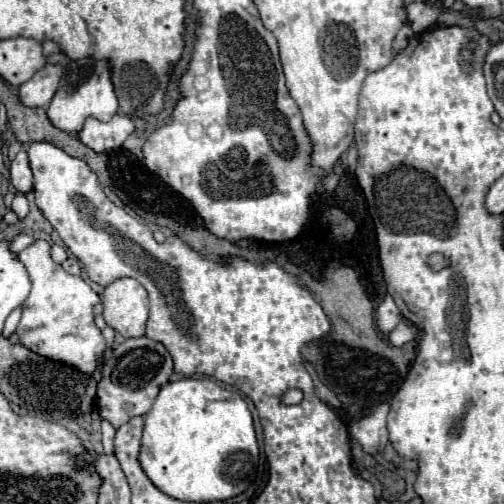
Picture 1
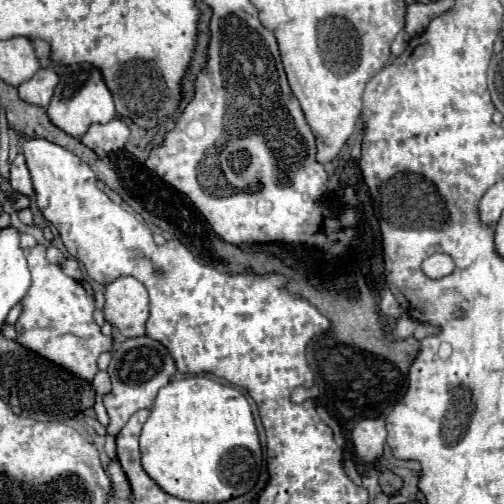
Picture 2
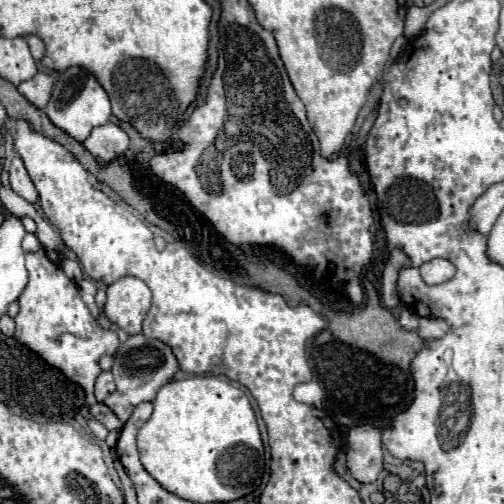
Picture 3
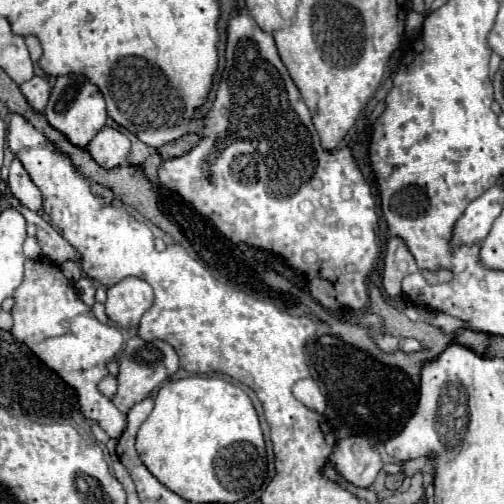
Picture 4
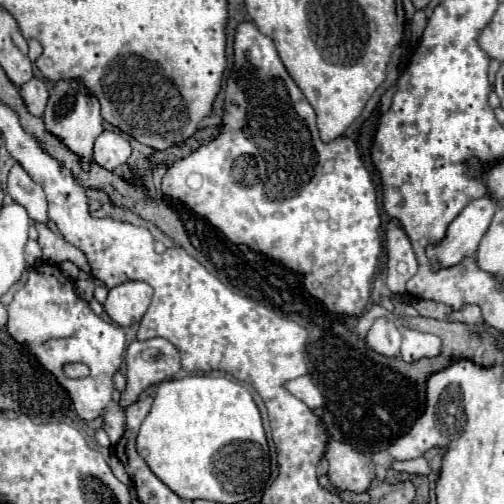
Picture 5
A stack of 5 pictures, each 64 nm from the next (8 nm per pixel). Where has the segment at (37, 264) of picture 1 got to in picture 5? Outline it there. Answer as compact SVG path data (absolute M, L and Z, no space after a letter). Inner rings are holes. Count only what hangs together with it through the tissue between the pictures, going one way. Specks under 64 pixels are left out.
M42 262L28 268L28 282L14 294L14 300L8 304L8 334L24 344L40 364L52 372L58 384L72 398L74 410L82 420L104 418L104 430L110 436L110 442L116 444L126 426L124 410L112 402L114 392L114 374L122 368L122 356L126 350L124 328L104 322L96 316L86 300L82 300L72 280L68 280L56 264ZM66 362L84 362L90 368L90 374L80 380L70 380L64 376L62 366Z

